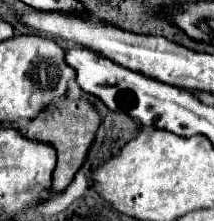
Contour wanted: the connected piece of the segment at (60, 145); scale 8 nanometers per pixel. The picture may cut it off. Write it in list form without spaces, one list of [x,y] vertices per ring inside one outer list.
[[[61,97],[55,103],[55,109],[45,109],[41,111],[35,119],[29,121],[27,131],[23,129],[23,135],[29,139],[37,139],[37,141],[47,141],[53,143],[57,149],[57,169],[53,173],[53,191],[61,193],[69,187],[69,183],[73,181],[75,173],[81,169],[89,147],[95,141],[95,133],[101,125],[101,117],[95,109],[95,105],[89,99],[67,99]]]

